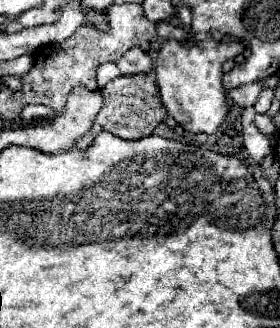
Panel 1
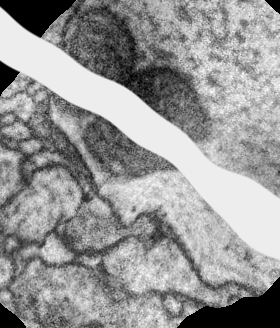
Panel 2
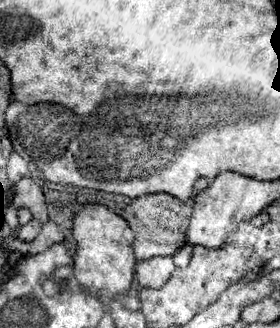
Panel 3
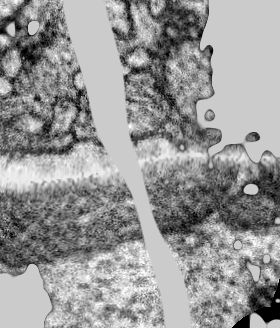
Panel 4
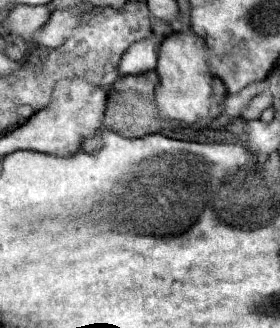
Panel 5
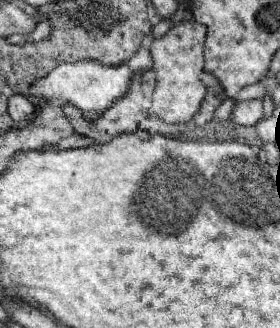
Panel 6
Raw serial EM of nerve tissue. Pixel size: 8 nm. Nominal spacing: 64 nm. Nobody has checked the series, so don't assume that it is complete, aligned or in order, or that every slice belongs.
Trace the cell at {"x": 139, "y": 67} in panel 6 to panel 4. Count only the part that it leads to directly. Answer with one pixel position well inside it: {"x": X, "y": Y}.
{"x": 140, "y": 59}

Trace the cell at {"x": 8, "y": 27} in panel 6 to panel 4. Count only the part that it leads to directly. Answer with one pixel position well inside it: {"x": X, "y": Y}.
{"x": 55, "y": 7}

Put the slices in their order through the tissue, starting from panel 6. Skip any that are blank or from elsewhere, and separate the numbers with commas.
6, 2, 5, 3, 1, 4

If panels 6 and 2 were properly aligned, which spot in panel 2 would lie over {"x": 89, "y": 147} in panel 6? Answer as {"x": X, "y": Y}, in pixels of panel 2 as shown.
{"x": 157, "y": 222}

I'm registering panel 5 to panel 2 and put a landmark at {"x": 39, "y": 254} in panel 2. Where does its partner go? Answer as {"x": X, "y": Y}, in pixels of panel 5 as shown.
{"x": 148, "y": 41}

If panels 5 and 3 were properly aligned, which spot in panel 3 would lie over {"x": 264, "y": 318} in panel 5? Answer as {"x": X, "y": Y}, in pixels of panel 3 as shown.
{"x": 23, "y": 14}

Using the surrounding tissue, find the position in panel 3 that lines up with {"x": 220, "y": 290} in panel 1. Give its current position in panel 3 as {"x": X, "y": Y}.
{"x": 67, "y": 42}

